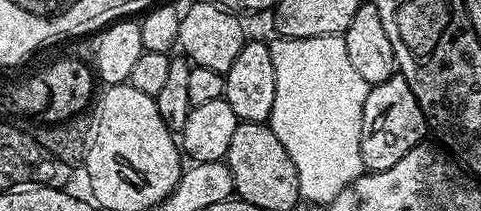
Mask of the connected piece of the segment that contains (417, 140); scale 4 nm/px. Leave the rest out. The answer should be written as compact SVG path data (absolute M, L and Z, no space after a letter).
M402 76L390 78L368 89L361 120L361 160L368 171L393 168L405 152L424 141L423 134L427 133L427 118L421 112L421 104L417 104L413 88L409 88Z

